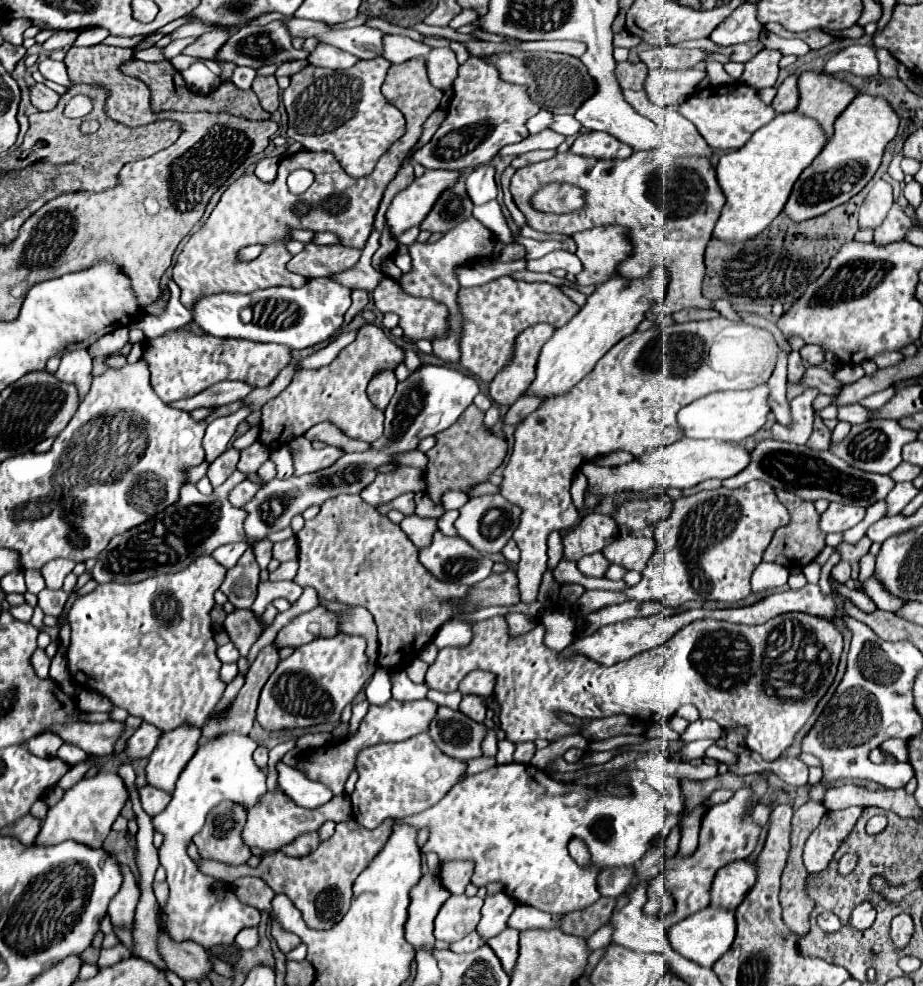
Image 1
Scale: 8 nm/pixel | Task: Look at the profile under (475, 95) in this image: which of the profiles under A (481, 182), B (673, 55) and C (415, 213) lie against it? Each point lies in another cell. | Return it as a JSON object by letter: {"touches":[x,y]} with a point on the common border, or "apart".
{"A":{"touches":[481,164]},"B":"apart","C":{"touches":[444,169]}}

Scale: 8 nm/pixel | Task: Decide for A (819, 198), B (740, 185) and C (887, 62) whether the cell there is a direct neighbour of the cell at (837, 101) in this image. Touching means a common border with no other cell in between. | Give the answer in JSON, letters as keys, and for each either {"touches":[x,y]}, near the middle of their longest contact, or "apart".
{"A":{"touches":[840,113]},"B":{"touches":[812,119]},"C":"apart"}

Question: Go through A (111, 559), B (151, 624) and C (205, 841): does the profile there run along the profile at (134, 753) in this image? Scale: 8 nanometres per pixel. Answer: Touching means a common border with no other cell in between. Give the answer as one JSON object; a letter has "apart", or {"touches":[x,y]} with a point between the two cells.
{"A":"apart","B":{"touches":[153,725]},"C":"apart"}

